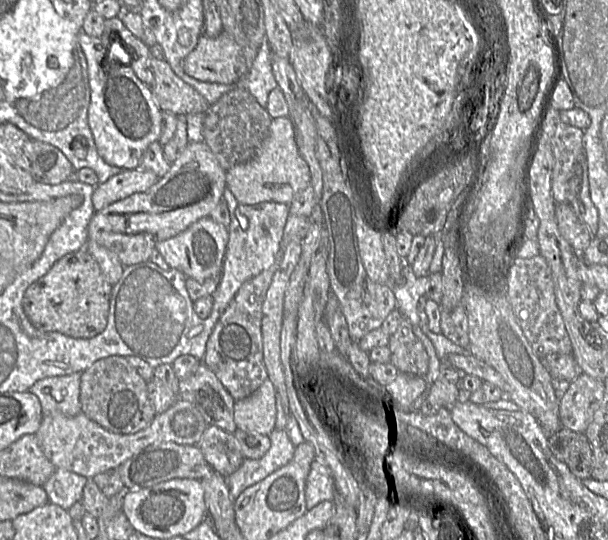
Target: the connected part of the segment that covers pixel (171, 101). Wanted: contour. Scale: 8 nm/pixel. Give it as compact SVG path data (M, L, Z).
M151 57L152 92L161 111L176 116L206 113L210 104L191 85L178 77L165 59Z

